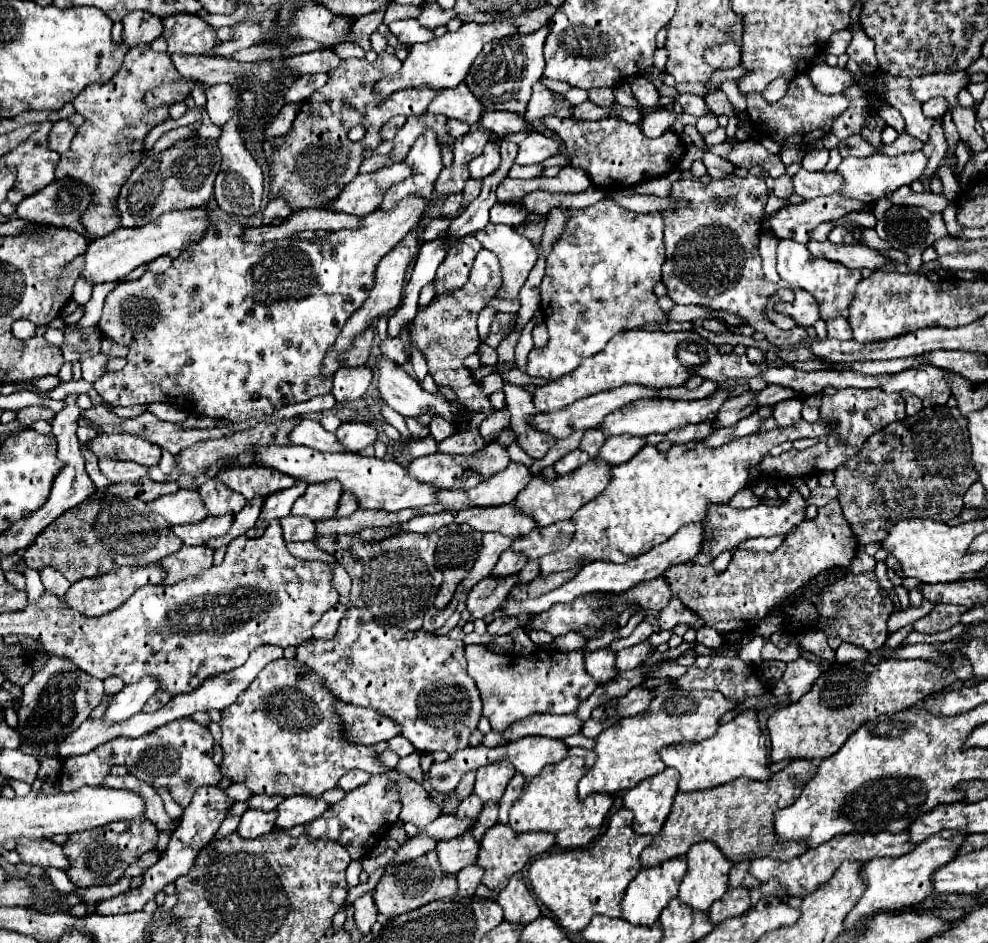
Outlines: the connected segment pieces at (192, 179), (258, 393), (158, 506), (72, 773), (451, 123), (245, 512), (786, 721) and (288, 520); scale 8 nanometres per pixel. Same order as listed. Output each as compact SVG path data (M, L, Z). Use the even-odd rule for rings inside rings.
M192 136L184 142L176 142L168 150L146 154L140 166L124 182L118 196L118 210L122 226L144 226L170 210L198 208L208 202L214 190L214 178L220 170L218 140L206 140Z
M408 198L408 202L400 202L400 206L396 206L396 210L392 210L392 214L374 210L364 218L364 226L360 230L330 232L324 238L324 242L320 242L318 238L314 238L314 240L284 238L284 240L254 244L254 242L246 242L242 238L246 228L240 226L238 222L226 222L226 220L210 222L204 236L198 242L190 242L182 250L182 254L176 260L172 260L172 266L168 270L164 270L162 274L146 272L142 278L120 282L106 296L104 314L98 322L98 328L104 338L110 338L116 344L128 346L128 356L126 356L128 364L120 372L114 372L110 376L100 376L94 382L94 390L104 398L104 402L116 404L116 406L168 402L168 404L184 408L192 416L216 416L216 418L232 420L232 422L262 418L266 414L276 412L278 408L282 408L286 404L306 402L314 396L330 392L332 382L320 382L320 364L324 360L326 350L340 334L340 326L344 326L344 322L352 316L352 312L356 312L356 308L360 308L364 304L364 300L368 298L368 290L372 288L372 270L376 270L376 262L380 262L380 258L388 250L392 250L392 246L396 246L396 242L400 238L404 238L404 234L408 234L408 230L412 230L412 226L416 226L424 218L424 212L426 212L426 208L424 208L424 202L420 202L420 198Z
M178 490L174 494L160 496L152 502L152 512L162 516L170 526L192 524L206 518L196 490Z
M190 718L170 722L168 726L160 726L160 730L154 730L144 738L116 738L84 756L66 758L58 776L60 790L72 792L84 784L100 786L100 778L104 778L104 774L108 774L112 766L124 765L130 774L148 782L150 786L166 786L180 806L188 806L192 794L200 786L216 786L220 782L220 768L212 762L210 756L212 742L214 738L208 732L208 728L192 722Z
M448 120L448 132L454 136L454 138L462 138L468 134L468 124L466 122L460 122L460 120Z
M256 498L256 502L248 502L242 508L242 512L234 518L232 528L228 530L228 533L221 537L210 539L208 544L206 544L206 548L214 548L214 550L222 548L222 546L227 546L234 538L242 536L248 528L252 528L256 524L260 510L262 510L262 498Z
M954 638L946 644L942 644L942 652L958 652L958 664L952 666L952 668L942 668L942 666L928 662L928 660L882 660L876 666L864 664L864 662L850 662L850 664L832 666L830 670L822 672L816 678L816 682L812 684L810 692L806 692L796 704L782 708L768 718L772 762L780 762L780 760L788 760L788 758L792 758L792 760L822 760L822 758L828 758L828 756L832 756L834 752L840 750L840 746L848 740L850 734L854 734L858 730L860 724L874 720L880 714L900 712L904 708L910 708L916 702L924 700L928 694L946 690L956 680L972 680L972 666L960 654L960 650L956 650L956 642L960 642L960 638Z
M286 516L280 520L282 530L284 530L284 540L286 542L308 542L316 538L316 526L308 518L294 518Z

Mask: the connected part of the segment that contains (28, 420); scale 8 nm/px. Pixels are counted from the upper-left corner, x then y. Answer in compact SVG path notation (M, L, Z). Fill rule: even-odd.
M26 406L26 408L16 410L16 414L18 414L18 420L20 420L22 424L34 424L36 420L46 420L46 422L50 422L50 420L54 418L54 412L52 412L52 410L46 412L46 408L42 410L42 406Z

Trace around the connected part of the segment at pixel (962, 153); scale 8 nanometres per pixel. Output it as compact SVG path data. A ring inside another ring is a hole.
M960 141L958 142L958 144L956 145L955 148L955 156L957 158L958 165L957 165L957 170L954 174L955 178L957 178L956 180L960 180L960 171L964 168L965 164L967 163L967 161L970 158L970 154L969 154L969 149L966 147L966 145Z

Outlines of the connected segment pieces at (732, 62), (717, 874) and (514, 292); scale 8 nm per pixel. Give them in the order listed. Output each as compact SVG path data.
M734 40L714 44L704 52L704 60L710 68L734 68L740 64L740 46Z
M698 842L688 850L688 870L684 880L680 882L678 888L678 900L682 904L686 904L688 908L696 910L696 912L708 912L710 906L720 900L728 886L726 886L726 878L728 878L728 870L732 866L732 862L710 842Z
M492 222L486 228L474 232L472 236L482 244L482 248L494 252L500 260L502 284L496 292L496 298L516 300L532 270L532 264L536 262L534 244L518 234L514 226Z

